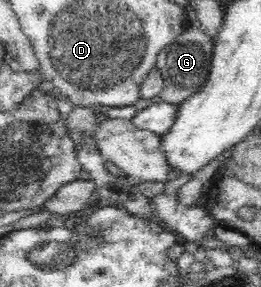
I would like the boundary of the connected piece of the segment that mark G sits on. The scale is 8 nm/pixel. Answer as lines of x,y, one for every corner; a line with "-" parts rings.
197,23
186,28
179,38
167,45
158,54
156,68
161,71
164,80
160,97
171,105
181,105
191,94
199,92
210,77
212,50
214,49
213,36
205,34

